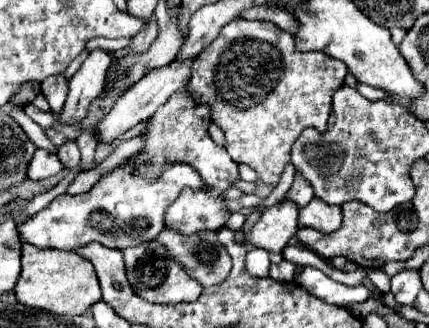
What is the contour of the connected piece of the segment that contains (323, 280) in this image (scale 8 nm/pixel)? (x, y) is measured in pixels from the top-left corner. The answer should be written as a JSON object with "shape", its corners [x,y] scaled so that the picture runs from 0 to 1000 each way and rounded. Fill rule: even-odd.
{"shape":[[[704,814],[690,863],[704,869],[718,893],[774,930],[811,936],[816,924],[848,924],[862,912],[862,887],[848,869],[811,875],[811,869],[783,863],[769,845],[760,845],[746,820],[732,820],[732,814]]]}

